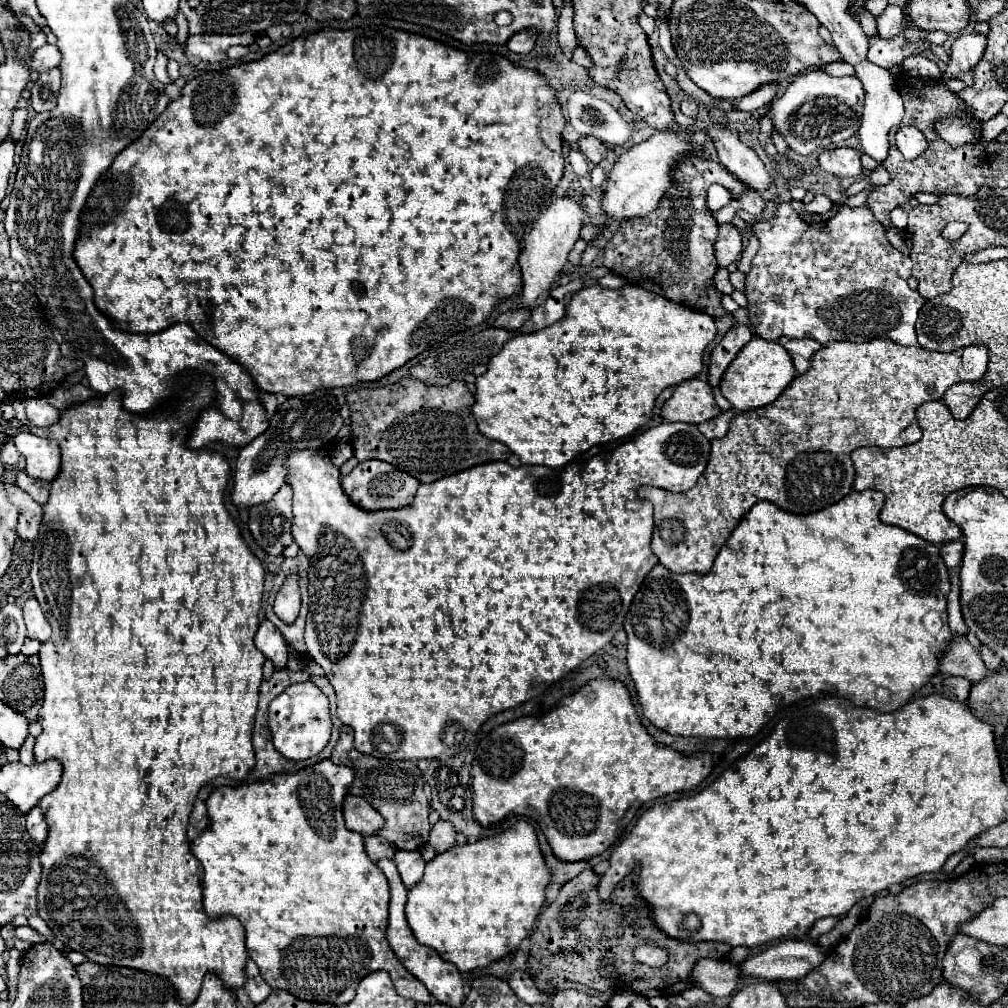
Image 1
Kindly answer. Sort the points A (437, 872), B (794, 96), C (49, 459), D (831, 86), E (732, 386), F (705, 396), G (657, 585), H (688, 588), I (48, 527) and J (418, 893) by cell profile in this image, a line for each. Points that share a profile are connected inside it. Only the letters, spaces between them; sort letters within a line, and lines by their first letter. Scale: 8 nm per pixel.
A J
B D
C
E
F
G H
I

